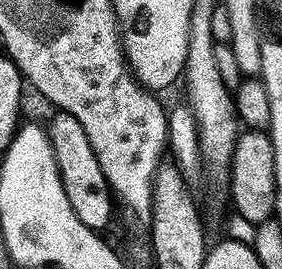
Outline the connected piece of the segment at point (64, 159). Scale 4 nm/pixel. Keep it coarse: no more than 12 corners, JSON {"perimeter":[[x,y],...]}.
{"perimeter":[[81,120],[45,129],[69,208],[103,232],[117,208]]}

